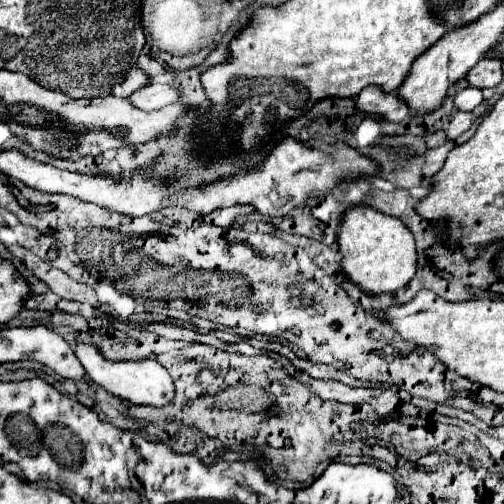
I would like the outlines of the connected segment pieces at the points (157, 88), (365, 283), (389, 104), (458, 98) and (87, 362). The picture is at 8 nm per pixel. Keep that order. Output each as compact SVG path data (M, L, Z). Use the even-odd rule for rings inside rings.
M145 85L143 89L131 93L127 97L127 101L131 105L135 105L137 109L145 109L145 111L153 111L153 109L161 109L167 107L171 103L181 103L181 95L171 87L171 85Z
M359 205L345 213L339 231L339 251L343 255L343 271L349 281L371 295L389 293L409 285L417 273L417 251L413 233L397 219L375 211L373 207Z
M377 85L365 87L357 99L355 99L355 109L365 115L377 115L383 117L391 123L401 123L407 117L411 117L409 107L397 97L397 93L383 93Z
M467 87L455 95L455 107L461 111L471 111L483 101L483 93L475 87Z
M77 345L75 355L79 355L79 361L83 361L83 367L87 371L87 377L101 385L111 395L129 401L133 405L151 405L151 407L165 407L175 397L175 385L167 369L157 363L155 359L143 359L143 361L109 361L105 359L97 347L93 345Z

